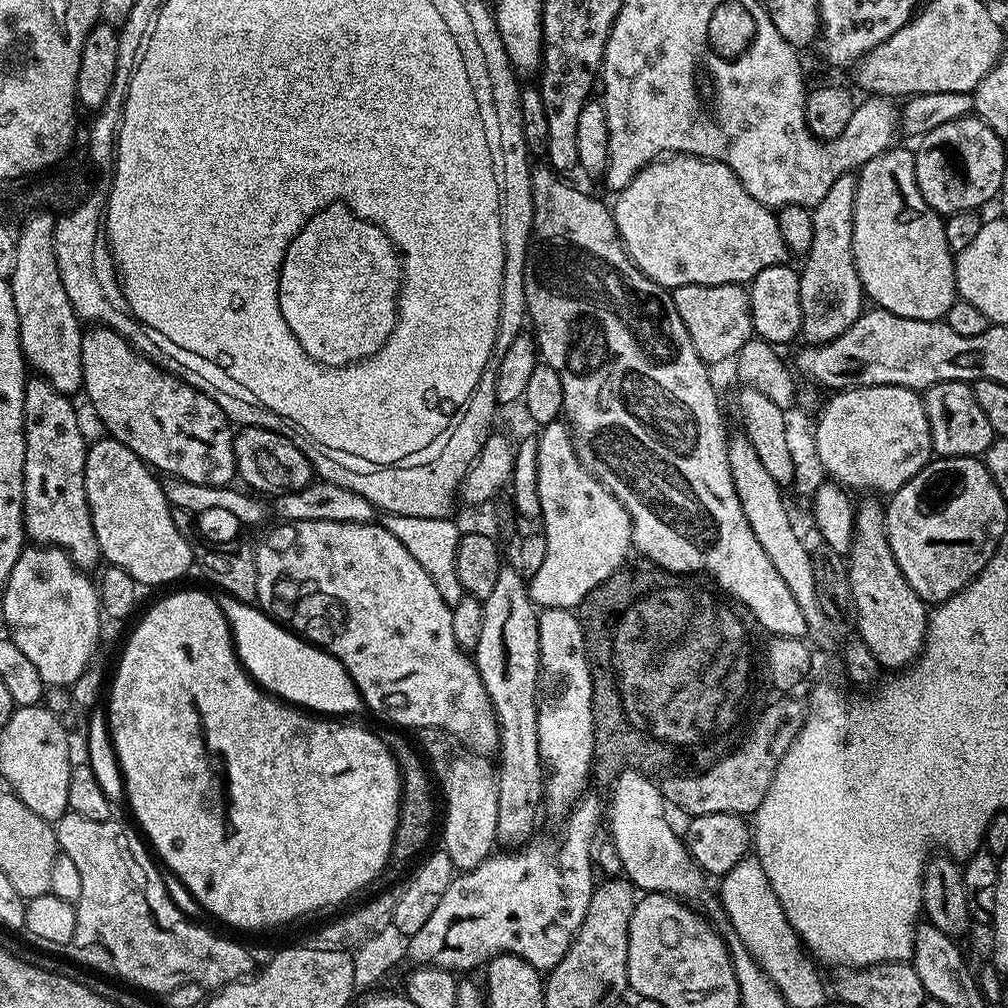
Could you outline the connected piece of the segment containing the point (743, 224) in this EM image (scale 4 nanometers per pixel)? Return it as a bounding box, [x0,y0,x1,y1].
[611,154,790,290]

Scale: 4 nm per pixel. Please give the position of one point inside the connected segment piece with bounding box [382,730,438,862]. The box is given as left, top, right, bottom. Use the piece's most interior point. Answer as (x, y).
(418, 809)

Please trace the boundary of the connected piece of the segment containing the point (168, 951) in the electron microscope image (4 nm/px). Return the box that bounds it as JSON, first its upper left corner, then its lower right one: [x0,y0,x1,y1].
[55,810,253,994]

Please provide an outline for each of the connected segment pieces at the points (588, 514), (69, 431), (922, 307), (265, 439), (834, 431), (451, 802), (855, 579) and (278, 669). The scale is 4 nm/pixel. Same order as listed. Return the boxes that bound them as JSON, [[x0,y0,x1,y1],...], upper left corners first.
[[528,422,632,610],[24,374,101,570],[854,146,956,320],[232,428,314,498],[815,386,933,494],[442,754,498,872],[846,500,929,670],[215,592,366,716]]

